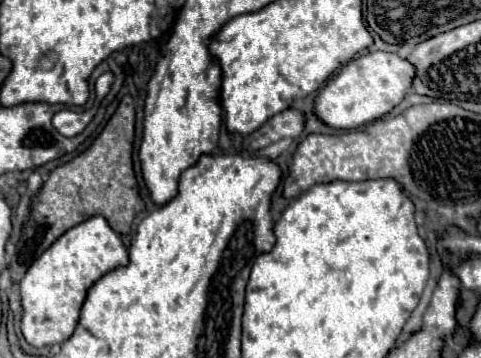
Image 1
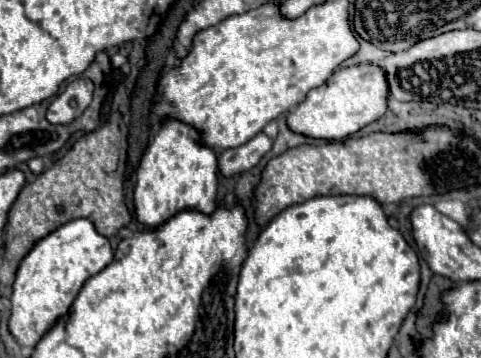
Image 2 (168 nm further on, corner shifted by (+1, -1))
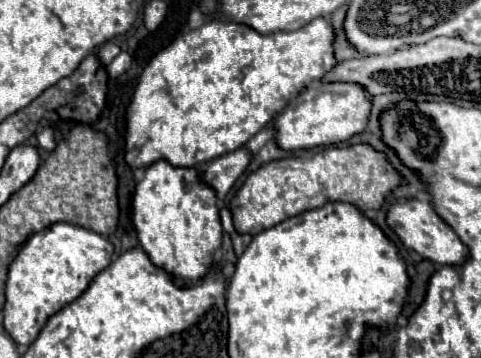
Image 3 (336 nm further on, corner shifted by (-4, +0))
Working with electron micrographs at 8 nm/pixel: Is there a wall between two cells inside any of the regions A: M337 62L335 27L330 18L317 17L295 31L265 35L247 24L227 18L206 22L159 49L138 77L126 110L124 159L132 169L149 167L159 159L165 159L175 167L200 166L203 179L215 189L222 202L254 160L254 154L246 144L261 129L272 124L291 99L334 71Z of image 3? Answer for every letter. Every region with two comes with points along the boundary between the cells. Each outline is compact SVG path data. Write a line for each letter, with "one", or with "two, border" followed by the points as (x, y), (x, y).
A: two, border (245, 146), (239, 146), (234, 150), (220, 154), (215, 158), (207, 160), (200, 166)

